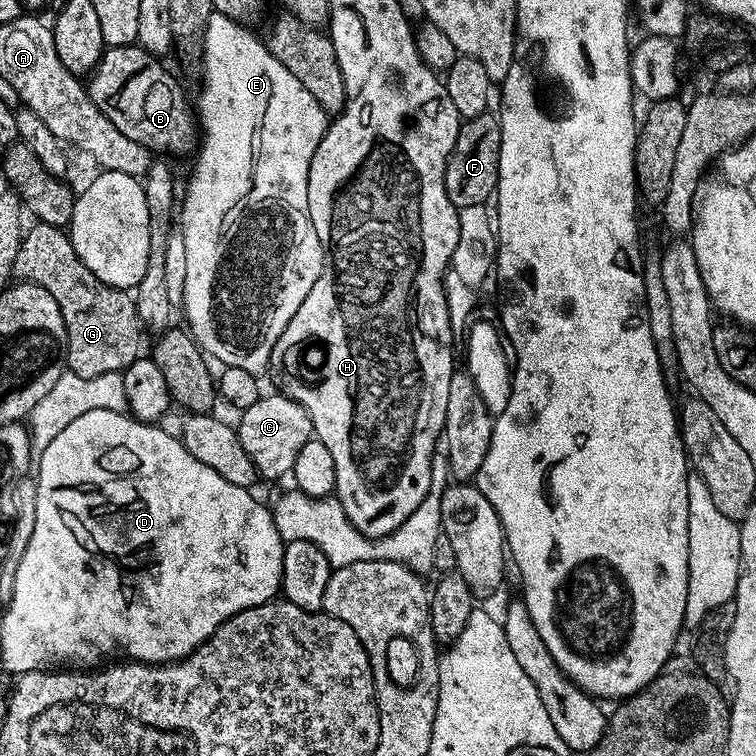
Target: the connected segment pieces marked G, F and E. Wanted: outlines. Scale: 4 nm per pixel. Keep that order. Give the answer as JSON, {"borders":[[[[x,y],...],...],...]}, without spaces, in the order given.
{"borders":[[[[33,223],[33,228],[30,227],[23,233],[20,242],[20,249],[17,252],[17,257],[14,258],[12,275],[17,281],[27,282],[29,284],[37,284],[46,290],[50,290],[50,294],[54,294],[54,302],[58,302],[58,310],[62,310],[62,318],[66,322],[66,338],[68,339],[68,354],[66,357],[67,371],[78,374],[78,378],[98,378],[98,374],[110,374],[111,372],[123,373],[125,368],[142,356],[140,350],[140,332],[142,333],[142,325],[138,314],[136,313],[136,301],[125,289],[115,288],[114,286],[106,286],[106,282],[102,282],[93,272],[86,266],[86,262],[82,262],[82,258],[78,258],[78,254],[72,245],[71,235],[64,228],[55,228],[49,224]]],[[[495,111],[483,112],[461,123],[454,150],[446,162],[446,194],[450,194],[450,202],[454,202],[457,210],[487,205],[495,197],[501,146],[502,126]]],[[[214,14],[208,20],[204,31],[204,89],[200,92],[200,108],[198,104],[198,120],[202,125],[202,143],[198,148],[200,157],[196,160],[188,193],[185,196],[183,193],[182,203],[178,208],[178,229],[185,236],[186,242],[187,265],[182,312],[188,319],[187,331],[213,361],[221,360],[219,363],[229,368],[250,370],[250,374],[260,378],[263,377],[263,372],[265,375],[269,371],[268,359],[272,356],[282,330],[286,330],[290,318],[294,318],[298,306],[302,306],[302,298],[310,294],[310,286],[318,282],[326,263],[324,245],[320,243],[312,219],[308,217],[308,175],[314,150],[318,150],[318,142],[328,129],[330,116],[322,110],[322,106],[318,106],[318,102],[314,102],[314,94],[310,94],[310,90],[306,90],[306,86],[302,86],[302,82],[298,82],[298,78],[294,78],[294,74],[290,74],[290,70],[286,70],[286,66],[282,66],[282,62],[278,62],[278,58],[268,52],[267,43],[261,37],[259,40],[252,30],[228,16]]]]}

